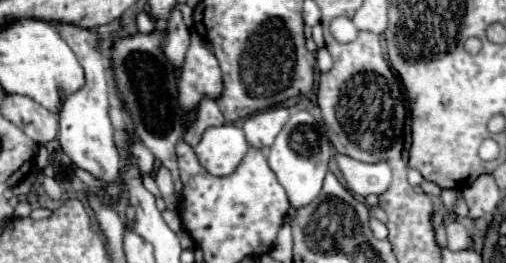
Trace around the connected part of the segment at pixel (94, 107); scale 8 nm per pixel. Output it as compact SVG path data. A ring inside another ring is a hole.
M52 21L60 37L70 45L70 49L76 53L80 65L84 67L86 83L70 95L62 97L62 107L60 107L60 143L64 153L76 163L80 169L90 171L92 175L110 181L108 185L108 203L116 205L118 197L122 195L120 185L116 183L118 179L118 169L120 169L120 157L114 147L114 129L108 117L108 107L110 107L110 87L108 87L108 67L106 67L106 55L102 51L102 41L98 33L92 29L76 27L72 23L60 23Z

